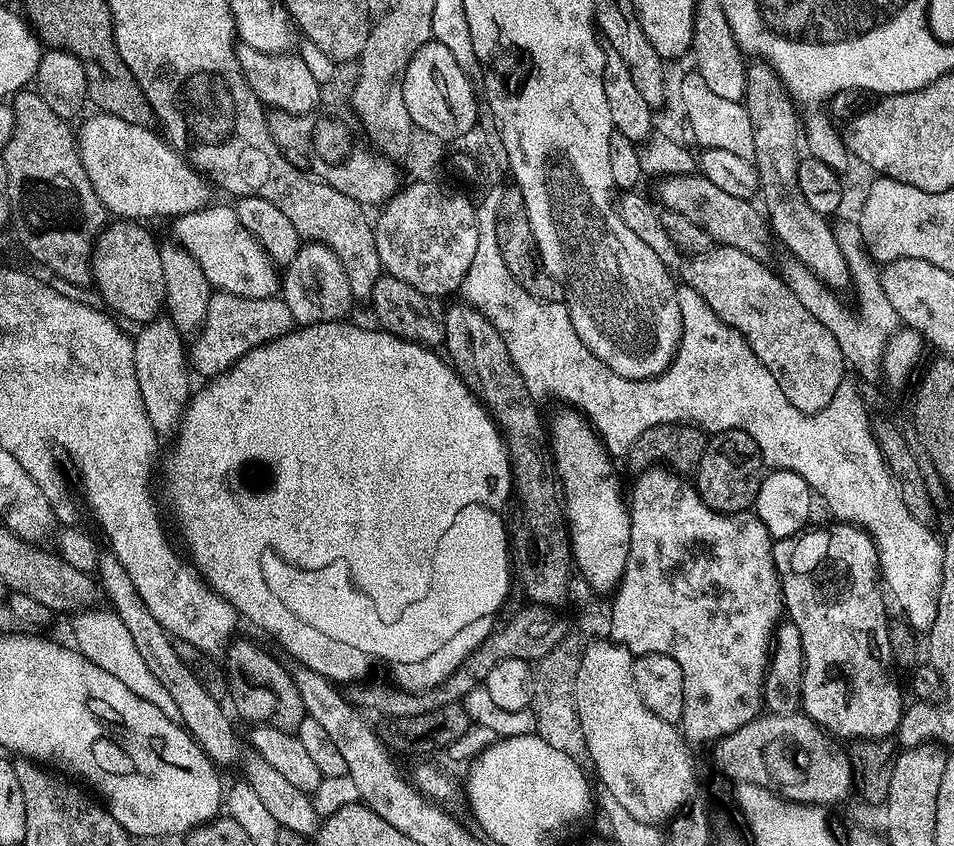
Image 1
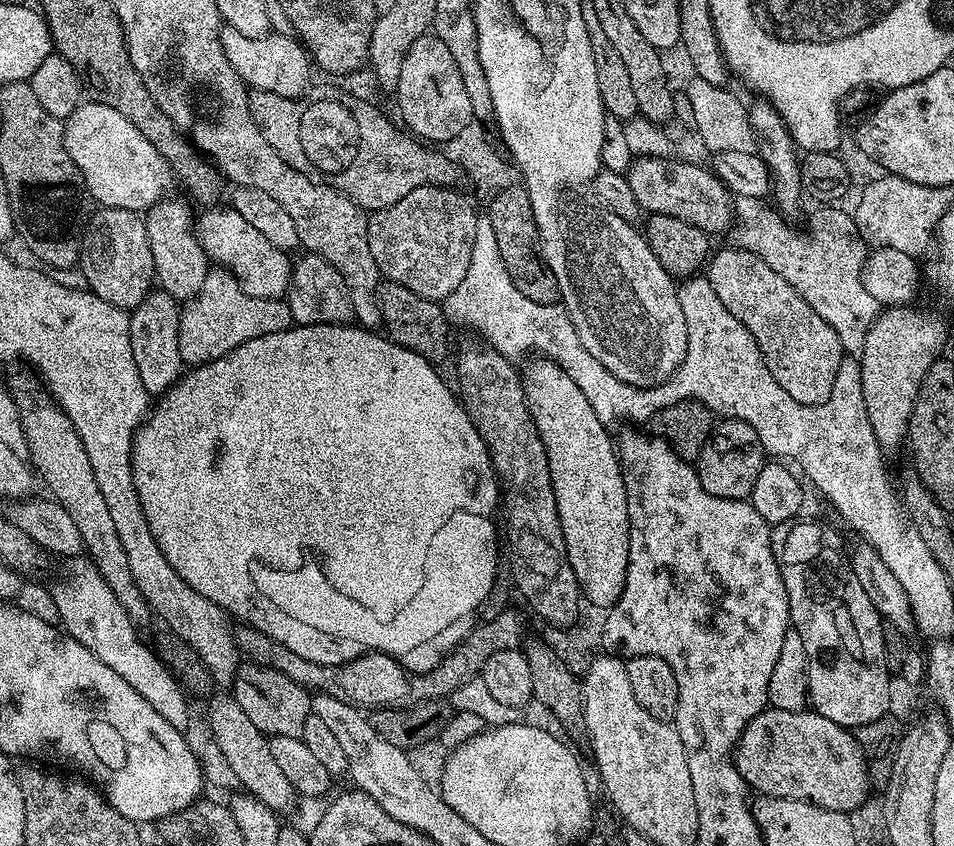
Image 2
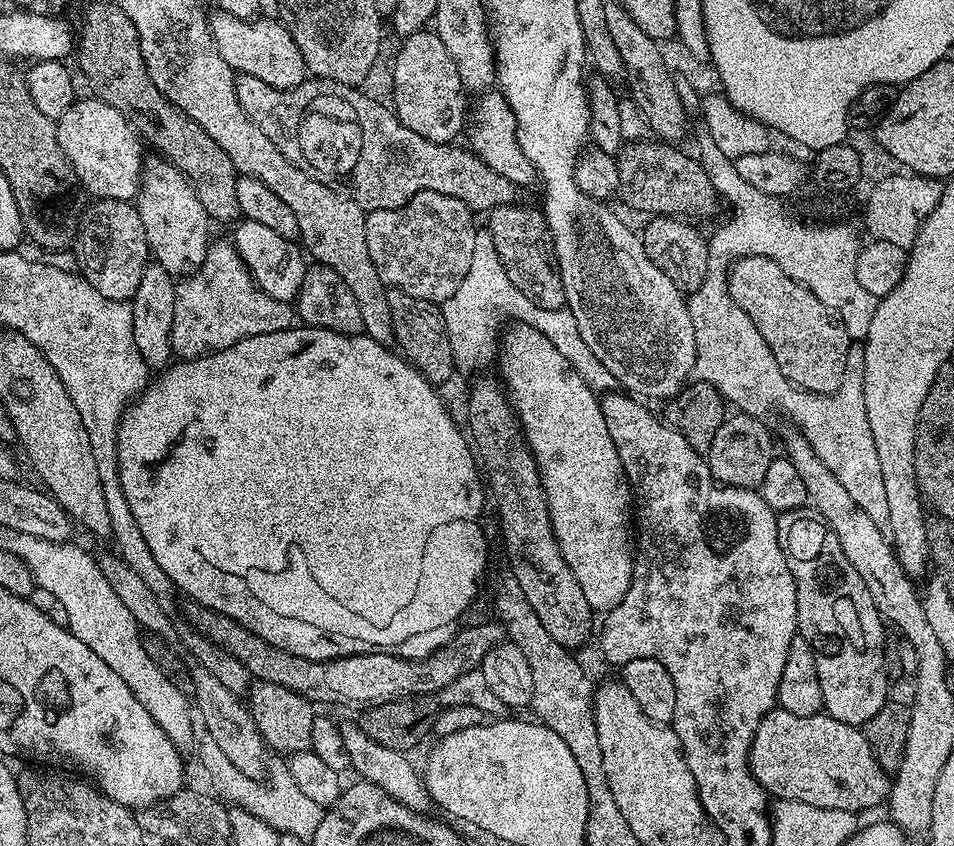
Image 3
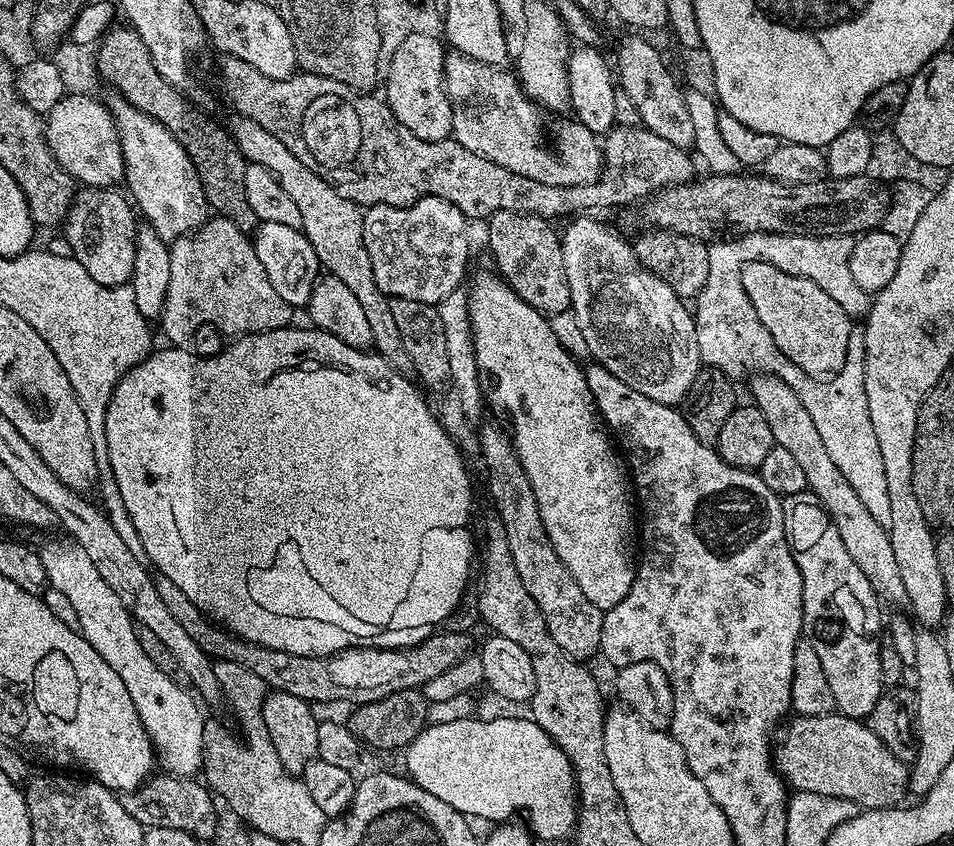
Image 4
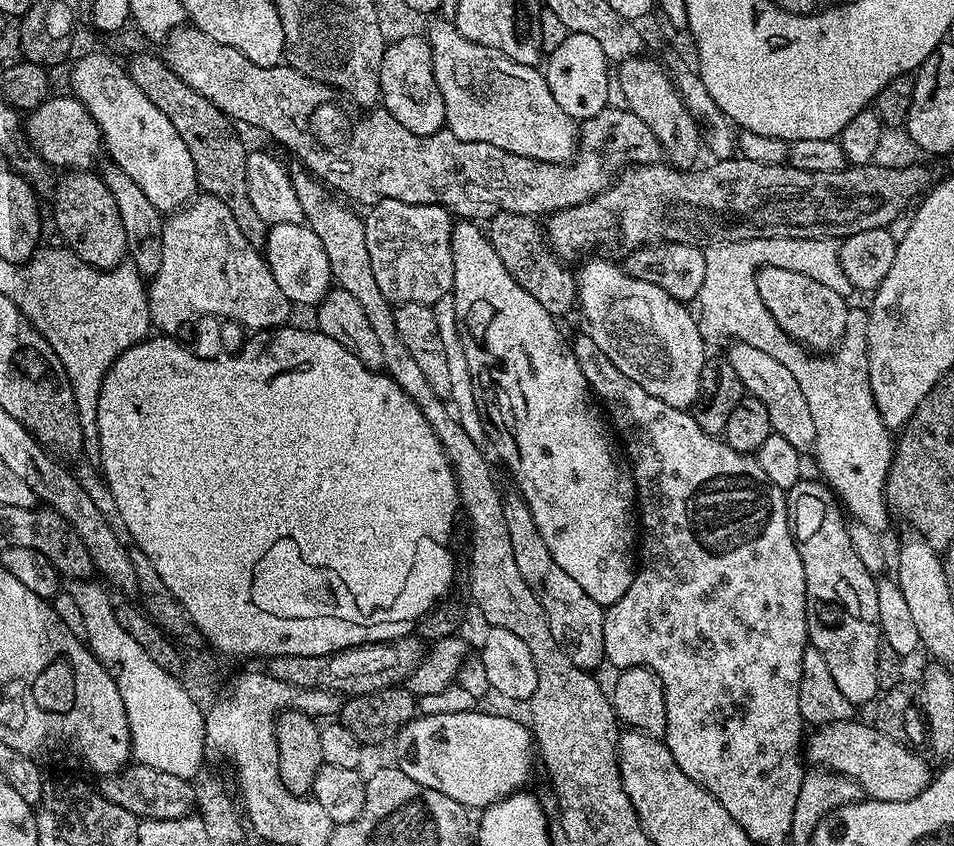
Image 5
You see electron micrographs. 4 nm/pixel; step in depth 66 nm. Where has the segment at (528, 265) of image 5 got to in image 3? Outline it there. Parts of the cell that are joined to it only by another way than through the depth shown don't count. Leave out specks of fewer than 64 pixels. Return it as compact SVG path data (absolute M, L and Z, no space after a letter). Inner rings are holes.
M523 202L503 204L487 213L486 230L492 235L494 250L498 250L498 258L502 258L502 270L506 270L506 278L532 304L546 310L558 310L566 305L566 290L556 266L556 258L552 251L552 236L548 232L548 224L544 220L543 211L539 207L527 208Z

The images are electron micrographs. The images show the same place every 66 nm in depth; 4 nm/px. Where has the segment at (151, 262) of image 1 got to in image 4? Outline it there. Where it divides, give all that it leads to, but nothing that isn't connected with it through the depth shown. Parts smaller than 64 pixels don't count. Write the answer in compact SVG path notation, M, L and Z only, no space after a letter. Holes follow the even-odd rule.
M81 187L72 199L67 221L62 228L62 235L69 240L72 255L82 262L82 266L86 266L86 274L107 288L117 288L119 284L131 281L136 253L138 216L129 197L123 191L116 191L120 190Z

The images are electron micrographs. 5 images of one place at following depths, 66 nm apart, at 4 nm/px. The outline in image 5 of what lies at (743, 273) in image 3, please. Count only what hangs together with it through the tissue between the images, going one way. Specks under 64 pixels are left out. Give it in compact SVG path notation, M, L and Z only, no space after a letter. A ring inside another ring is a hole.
M767 267L756 273L756 285L758 294L762 294L764 305L770 310L778 326L782 326L784 333L805 349L824 354L827 353L824 352L827 348L835 349L844 339L850 304L844 301L846 299L843 295L836 293L829 286L792 270Z

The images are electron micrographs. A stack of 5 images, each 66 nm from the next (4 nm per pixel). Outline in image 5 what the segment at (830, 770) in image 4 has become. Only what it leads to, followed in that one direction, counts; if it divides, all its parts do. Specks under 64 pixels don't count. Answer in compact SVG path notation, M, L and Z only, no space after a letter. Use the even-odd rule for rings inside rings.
M845 722L842 724L830 724L820 726L816 732L807 737L806 756L813 760L813 765L824 770L835 770L841 776L849 776L864 791L869 800L881 800L882 802L910 802L921 796L934 779L934 769L923 760L916 752L908 752L908 744L890 738L879 727L868 724L856 724L857 722Z

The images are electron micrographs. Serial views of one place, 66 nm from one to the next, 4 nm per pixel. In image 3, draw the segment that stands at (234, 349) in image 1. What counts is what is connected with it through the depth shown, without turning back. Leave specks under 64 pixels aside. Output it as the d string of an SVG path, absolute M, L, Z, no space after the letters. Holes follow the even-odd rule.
M227 239L224 240L218 241L217 244L216 241L209 243L208 253L200 267L177 283L172 327L172 351L177 357L188 358L193 354L221 352L224 348L242 342L242 338L250 338L254 334L274 334L278 330L293 327L293 305L287 300L270 298L270 294L259 288L250 270L242 262L236 245Z

